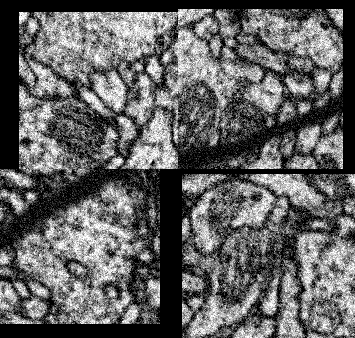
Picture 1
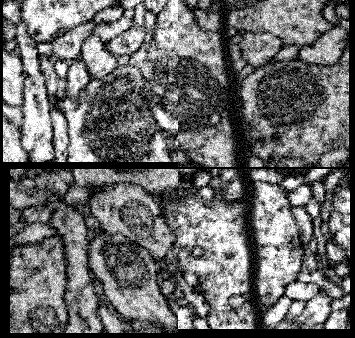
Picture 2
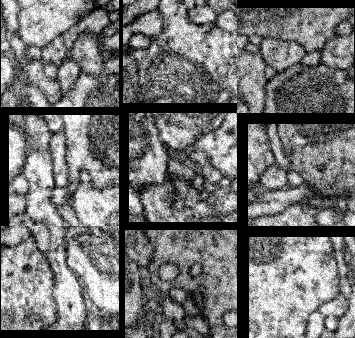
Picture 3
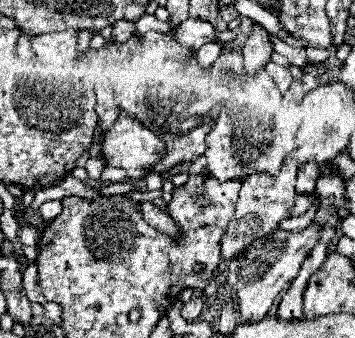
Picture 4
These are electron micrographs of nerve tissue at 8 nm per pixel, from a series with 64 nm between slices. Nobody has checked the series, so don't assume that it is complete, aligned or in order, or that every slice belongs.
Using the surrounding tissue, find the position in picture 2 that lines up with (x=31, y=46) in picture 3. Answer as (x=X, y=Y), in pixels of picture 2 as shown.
(x=43, y=43)

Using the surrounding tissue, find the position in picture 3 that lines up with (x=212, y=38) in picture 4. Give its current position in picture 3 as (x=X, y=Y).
(x=139, y=29)

